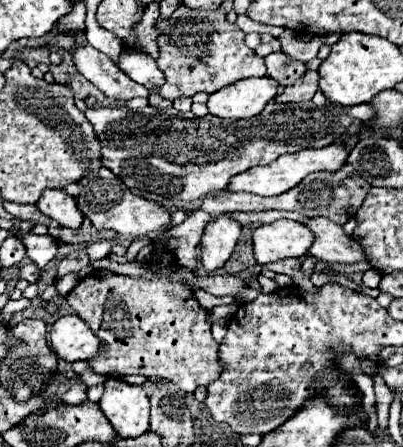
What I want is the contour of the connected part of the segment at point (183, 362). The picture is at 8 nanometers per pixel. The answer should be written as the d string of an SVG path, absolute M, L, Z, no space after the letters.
M162 241L156 243L152 265L162 273L160 277L132 279L100 269L82 277L68 293L68 305L104 341L104 349L86 363L98 375L162 377L192 393L220 375L218 343L210 333L208 311L198 305L192 289L166 275L176 263Z

